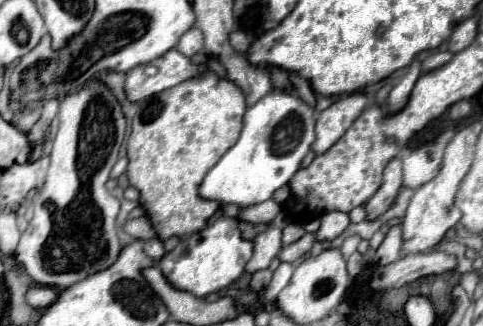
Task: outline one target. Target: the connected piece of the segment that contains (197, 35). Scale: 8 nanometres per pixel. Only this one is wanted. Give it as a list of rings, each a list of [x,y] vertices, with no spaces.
[[[196,27],[188,29],[188,31],[180,37],[180,41],[178,41],[176,49],[178,49],[180,53],[188,55],[188,57],[192,57],[192,55],[200,53],[200,51],[204,49],[204,35],[202,35],[202,31],[200,31],[200,29],[196,29]]]

